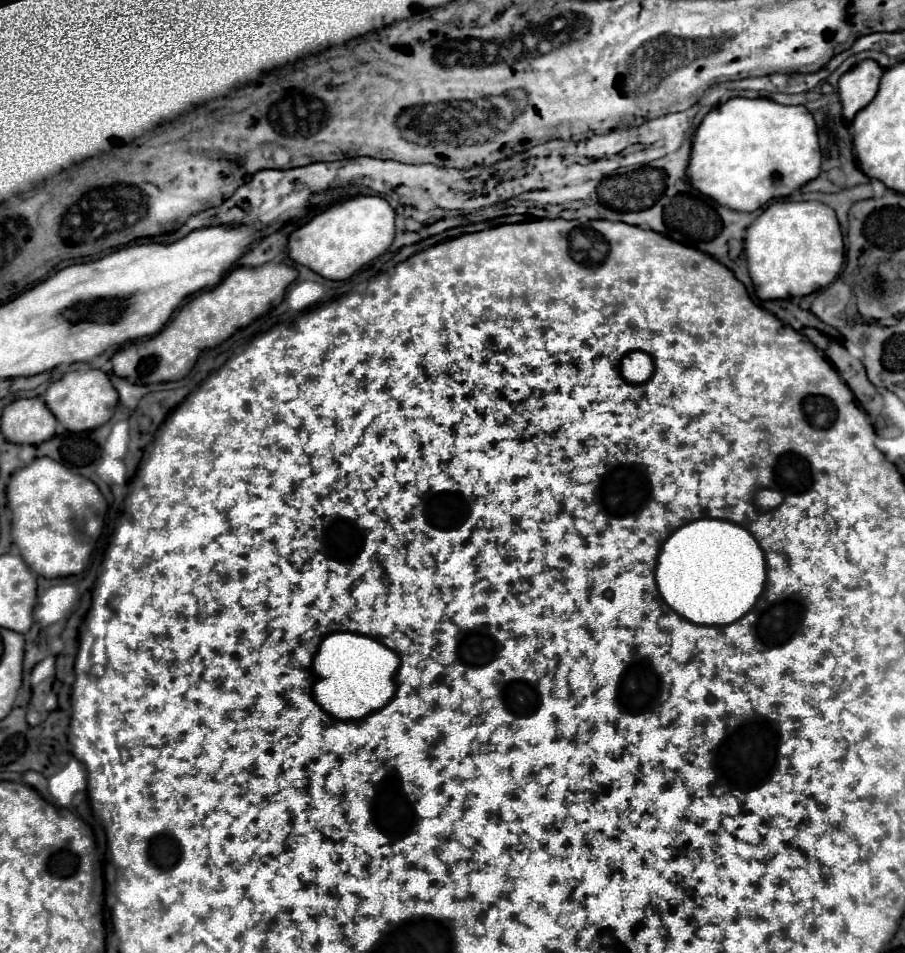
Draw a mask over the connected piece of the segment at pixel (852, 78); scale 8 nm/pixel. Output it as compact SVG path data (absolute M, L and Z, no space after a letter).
M867 59L839 79L839 97L843 105L843 117L847 121L853 121L853 117L871 103L877 93L881 75L883 69L875 61Z

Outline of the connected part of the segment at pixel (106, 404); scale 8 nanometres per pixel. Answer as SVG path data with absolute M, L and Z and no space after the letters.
M87 369L87 371L71 371L61 379L53 381L45 391L43 399L47 407L53 411L53 415L59 419L59 423L63 423L65 429L91 431L111 419L115 405L119 401L119 395L111 385L107 373L103 373L101 369Z

